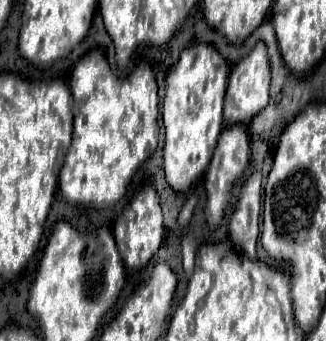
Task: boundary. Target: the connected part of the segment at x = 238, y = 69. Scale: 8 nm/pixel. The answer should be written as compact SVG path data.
M258 41L258 45L244 59L240 59L230 73L230 83L224 101L224 121L230 125L232 123L248 125L250 119L268 105L268 89L270 89L270 59L266 57L266 45Z

